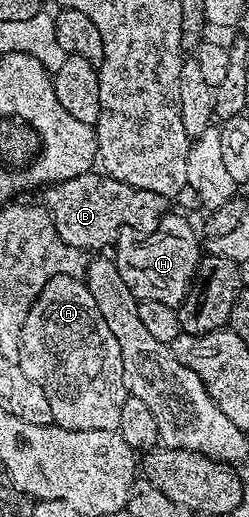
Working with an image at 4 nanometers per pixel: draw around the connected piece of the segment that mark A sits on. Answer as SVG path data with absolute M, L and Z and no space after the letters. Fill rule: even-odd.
M65 273L46 281L30 313L26 313L18 362L22 373L26 373L30 381L42 385L46 401L50 401L50 413L55 426L71 431L115 431L120 425L122 405L129 397L122 373L122 349L118 349L118 341L114 333L110 333L102 313L98 313L98 305L94 305L87 282L83 278L76 278L80 277Z

